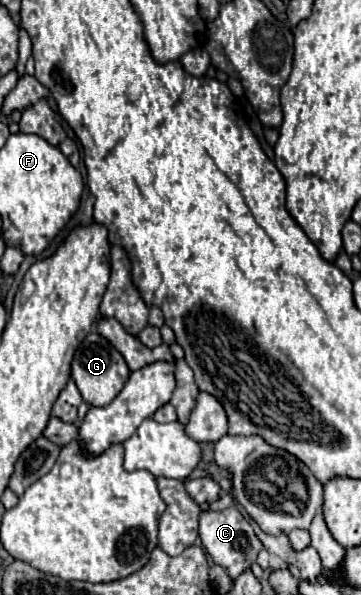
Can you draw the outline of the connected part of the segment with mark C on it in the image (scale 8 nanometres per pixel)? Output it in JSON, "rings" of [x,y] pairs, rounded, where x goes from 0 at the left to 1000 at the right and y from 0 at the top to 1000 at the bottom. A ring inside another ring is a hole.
{"rings":[[[637,850],[626,857],[560,857],[548,877],[554,877],[548,897],[560,904],[571,928],[587,934],[587,941],[598,948],[620,951],[643,971],[654,971],[670,958],[681,958],[687,951],[698,951],[709,945],[709,931],[726,924],[726,914],[709,904],[687,874],[648,850]]]}

